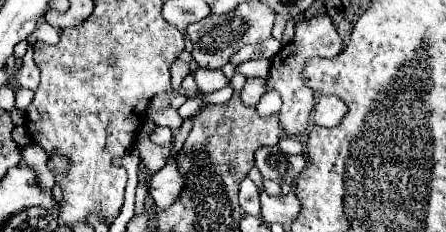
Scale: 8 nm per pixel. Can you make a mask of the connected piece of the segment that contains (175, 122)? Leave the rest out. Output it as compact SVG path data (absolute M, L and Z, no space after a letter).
M169 107L169 109L161 111L161 113L147 111L147 117L153 119L155 125L159 125L159 127L168 127L171 131L177 131L183 123L183 119L179 117L177 109L173 109L173 107Z

